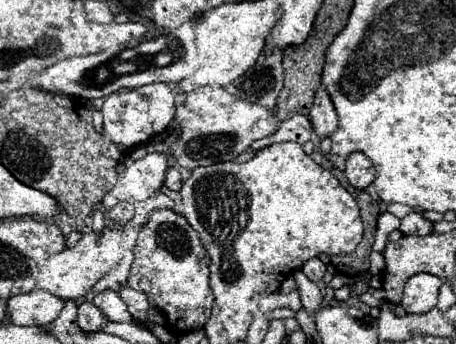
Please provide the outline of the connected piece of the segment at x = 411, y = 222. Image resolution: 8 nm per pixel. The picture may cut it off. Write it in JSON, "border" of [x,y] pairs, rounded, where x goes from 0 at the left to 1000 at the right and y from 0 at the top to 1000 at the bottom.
{"border":[[[899,616],[895,628],[882,634],[877,669],[886,680],[908,680],[908,686],[934,686],[947,674],[947,645],[934,640],[921,616]]]}

